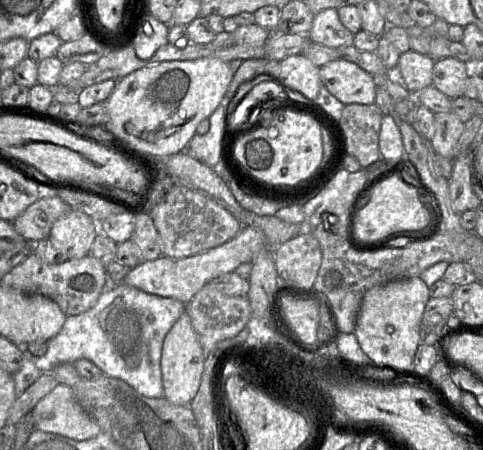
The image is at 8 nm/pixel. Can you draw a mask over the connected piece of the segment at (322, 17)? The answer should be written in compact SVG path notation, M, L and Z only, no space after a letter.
M328 8L315 14L309 40L329 48L341 48L353 45L354 36L339 20L338 9Z

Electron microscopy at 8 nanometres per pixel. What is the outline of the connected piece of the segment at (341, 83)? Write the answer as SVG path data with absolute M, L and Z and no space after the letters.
M338 58L320 67L319 73L329 93L344 105L375 102L375 80L357 64Z

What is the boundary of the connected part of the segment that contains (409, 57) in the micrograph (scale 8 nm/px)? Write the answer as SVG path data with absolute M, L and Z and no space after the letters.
M409 50L405 53L402 53L399 57L398 65L395 71L395 76L403 83L403 85L413 94L420 92L422 89L431 86L433 84L433 68L435 60L429 55L423 55L415 51Z

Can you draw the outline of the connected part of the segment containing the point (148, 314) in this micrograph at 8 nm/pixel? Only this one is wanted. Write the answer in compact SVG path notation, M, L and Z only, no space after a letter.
M119 283L103 291L96 304L89 310L67 316L61 331L47 342L47 352L43 356L33 356L26 347L20 348L24 358L32 360L42 373L52 372L59 364L74 363L84 358L92 361L105 375L125 381L141 395L162 398L164 388L161 356L164 338L185 312L186 304L179 300L150 294L128 284Z

